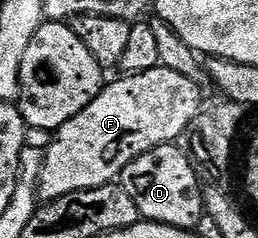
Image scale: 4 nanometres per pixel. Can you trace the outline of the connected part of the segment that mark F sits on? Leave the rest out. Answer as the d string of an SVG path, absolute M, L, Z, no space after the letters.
M163 65L140 74L127 74L116 82L108 81L99 95L89 103L73 120L69 120L60 130L54 131L51 147L46 147L43 167L39 177L39 196L44 203L57 200L69 192L85 192L89 188L110 186L118 179L128 164L137 160L145 152L158 146L178 143L186 135L193 116L197 116L201 101L201 88L183 76Z

